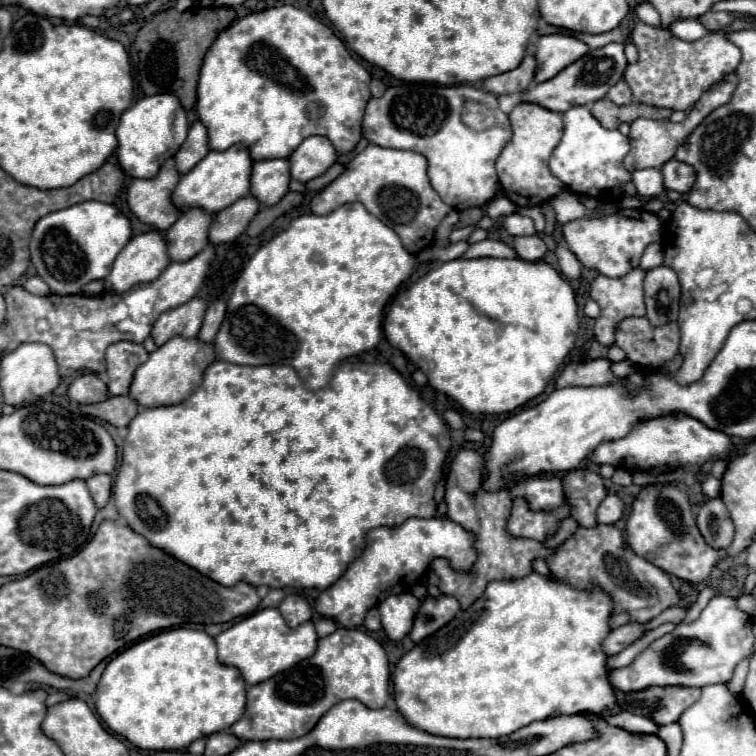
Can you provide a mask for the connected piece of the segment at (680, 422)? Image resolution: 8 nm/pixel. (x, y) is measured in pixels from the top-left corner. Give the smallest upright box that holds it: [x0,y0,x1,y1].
[589,414,733,470]

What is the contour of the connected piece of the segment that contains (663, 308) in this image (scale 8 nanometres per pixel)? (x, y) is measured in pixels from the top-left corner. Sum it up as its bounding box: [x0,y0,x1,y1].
[645,266,679,326]

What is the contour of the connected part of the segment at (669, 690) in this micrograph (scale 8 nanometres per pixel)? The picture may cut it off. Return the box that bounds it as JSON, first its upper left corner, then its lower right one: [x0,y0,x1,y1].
[637,686,701,724]

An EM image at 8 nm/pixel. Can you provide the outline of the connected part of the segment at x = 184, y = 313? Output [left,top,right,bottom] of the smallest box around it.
[151,298,207,346]

